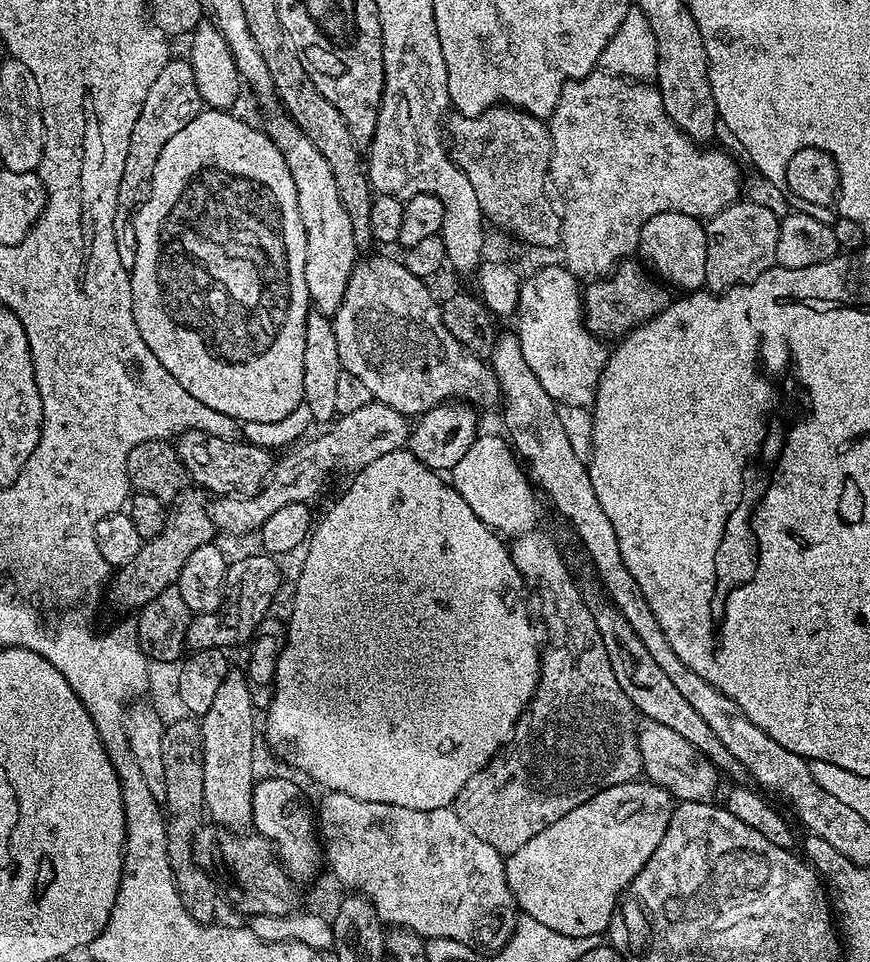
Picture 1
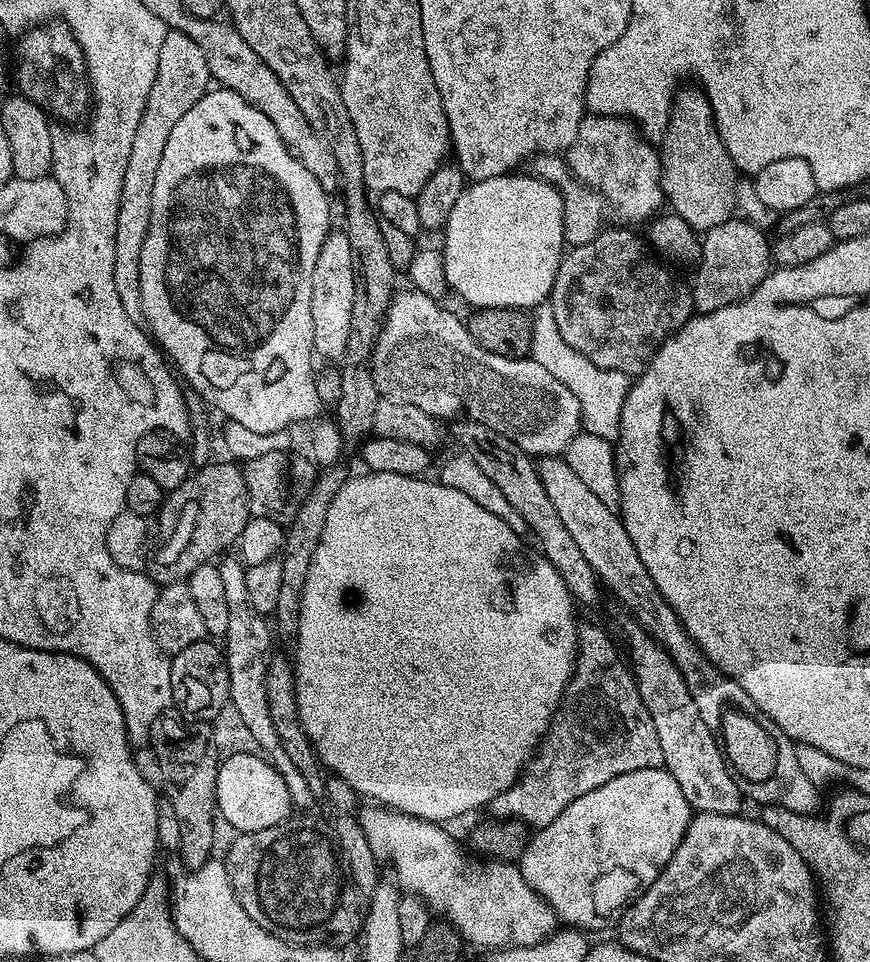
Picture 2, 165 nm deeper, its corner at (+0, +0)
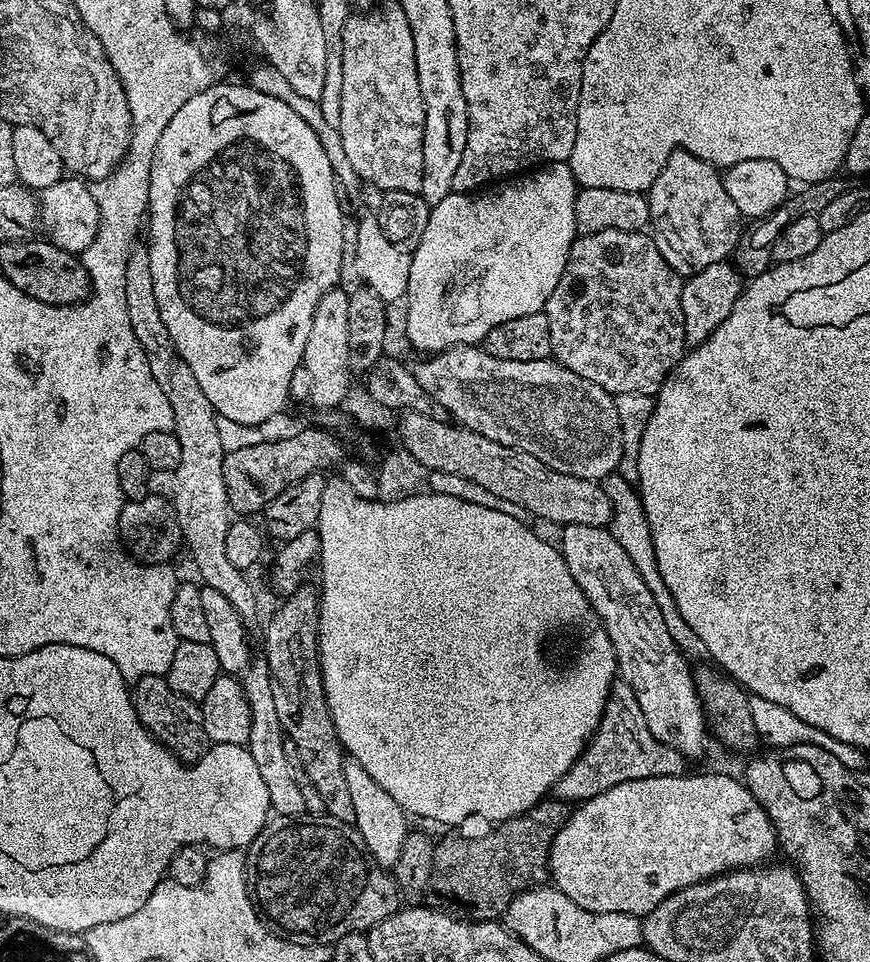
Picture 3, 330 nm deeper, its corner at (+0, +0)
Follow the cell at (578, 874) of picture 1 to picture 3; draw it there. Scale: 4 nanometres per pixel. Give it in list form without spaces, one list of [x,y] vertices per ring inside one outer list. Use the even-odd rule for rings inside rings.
[[[704,772],[701,776],[663,776],[662,778],[642,778],[634,782],[622,782],[594,798],[583,801],[579,806],[571,809],[568,821],[561,826],[558,834],[552,840],[550,854],[548,855],[548,870],[551,883],[570,902],[578,902],[582,910],[591,912],[621,912],[632,914],[641,918],[654,911],[655,908],[670,894],[682,890],[686,886],[701,884],[703,880],[709,880],[711,876],[723,876],[725,872],[735,872],[737,868],[755,868],[763,865],[772,855],[777,855],[776,831],[762,806],[758,806],[758,798],[750,794],[750,790],[744,787],[739,779],[732,776],[723,776],[720,772]]]

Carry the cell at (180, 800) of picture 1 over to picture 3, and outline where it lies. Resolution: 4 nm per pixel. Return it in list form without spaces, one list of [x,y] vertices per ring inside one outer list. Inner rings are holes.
[[[143,676],[135,681],[131,689],[134,710],[146,726],[149,734],[155,738],[163,748],[169,748],[179,760],[195,762],[202,758],[202,754],[208,751],[210,741],[206,734],[206,726],[202,722],[202,714],[197,701],[178,694],[168,685],[167,679],[162,676]]]

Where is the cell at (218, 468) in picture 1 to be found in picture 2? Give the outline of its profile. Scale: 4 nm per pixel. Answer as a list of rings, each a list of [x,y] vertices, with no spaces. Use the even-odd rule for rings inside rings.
[[[293,450],[262,454],[243,465],[248,491],[248,511],[252,516],[265,516],[274,522],[286,526],[298,514],[298,506],[306,502],[310,486],[314,486],[317,465],[307,455],[299,456]]]

